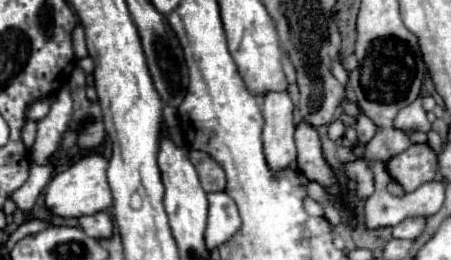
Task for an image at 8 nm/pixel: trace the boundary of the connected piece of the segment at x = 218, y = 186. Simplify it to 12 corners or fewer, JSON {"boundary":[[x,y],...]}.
{"boundary":[[209,154],[189,158],[209,194],[225,190],[225,172]]}

